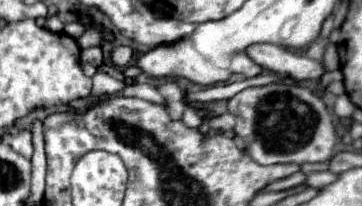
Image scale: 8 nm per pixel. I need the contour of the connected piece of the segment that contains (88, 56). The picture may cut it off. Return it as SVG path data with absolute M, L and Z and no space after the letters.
M94 46L94 48L86 48L82 50L82 62L90 62L92 66L100 66L103 63L104 54L100 46Z

